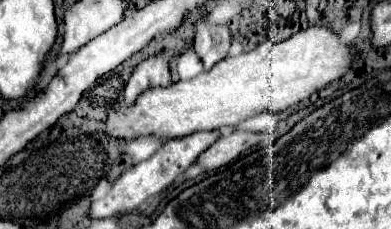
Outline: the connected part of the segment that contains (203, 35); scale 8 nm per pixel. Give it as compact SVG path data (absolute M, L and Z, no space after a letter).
M207 17L195 21L195 51L201 57L205 69L211 69L217 61L225 59L231 33L227 25L211 25Z

